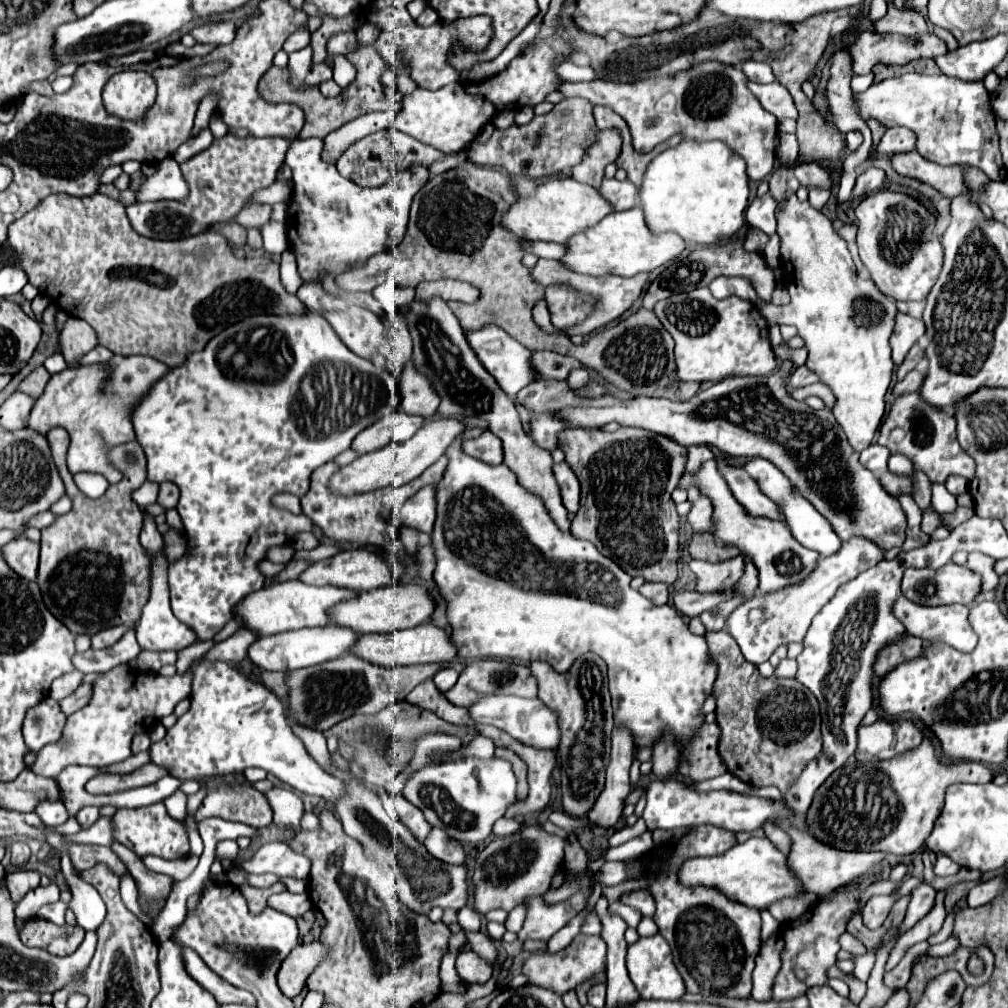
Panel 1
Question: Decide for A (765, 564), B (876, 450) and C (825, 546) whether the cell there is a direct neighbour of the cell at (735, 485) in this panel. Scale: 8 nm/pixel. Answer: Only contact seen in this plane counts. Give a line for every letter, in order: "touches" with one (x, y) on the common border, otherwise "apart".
A: touches (739, 502)
B: apart
C: touches (763, 492)

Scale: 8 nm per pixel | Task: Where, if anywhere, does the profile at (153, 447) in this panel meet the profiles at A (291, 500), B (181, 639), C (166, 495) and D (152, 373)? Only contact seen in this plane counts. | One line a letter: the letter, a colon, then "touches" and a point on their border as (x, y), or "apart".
A: touches (286, 508)
B: touches (171, 607)
C: touches (177, 488)
D: touches (141, 401)

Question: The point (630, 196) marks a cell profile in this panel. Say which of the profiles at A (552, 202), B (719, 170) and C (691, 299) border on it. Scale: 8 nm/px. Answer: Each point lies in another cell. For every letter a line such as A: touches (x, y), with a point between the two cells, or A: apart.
A: touches (606, 199)
B: touches (637, 195)
C: apart

